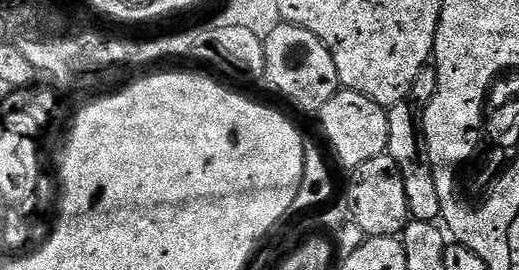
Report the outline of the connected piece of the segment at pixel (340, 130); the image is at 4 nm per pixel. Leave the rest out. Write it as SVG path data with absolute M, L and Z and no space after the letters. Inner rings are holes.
M340 89L318 111L317 119L323 126L323 135L331 146L333 154L339 158L339 163L346 169L354 169L357 165L365 165L372 157L384 154L389 145L388 108L377 105L369 97L356 91Z

